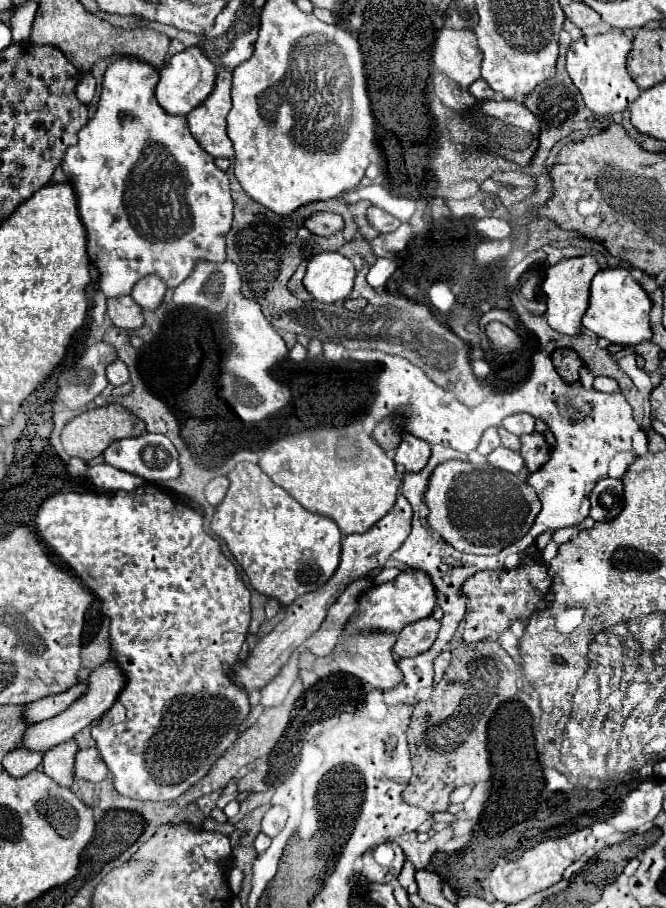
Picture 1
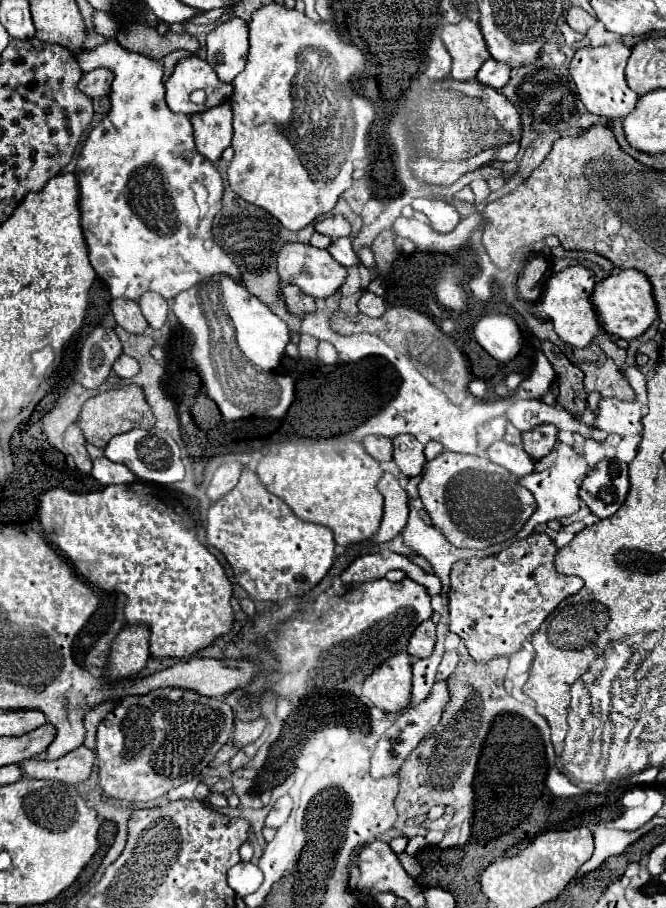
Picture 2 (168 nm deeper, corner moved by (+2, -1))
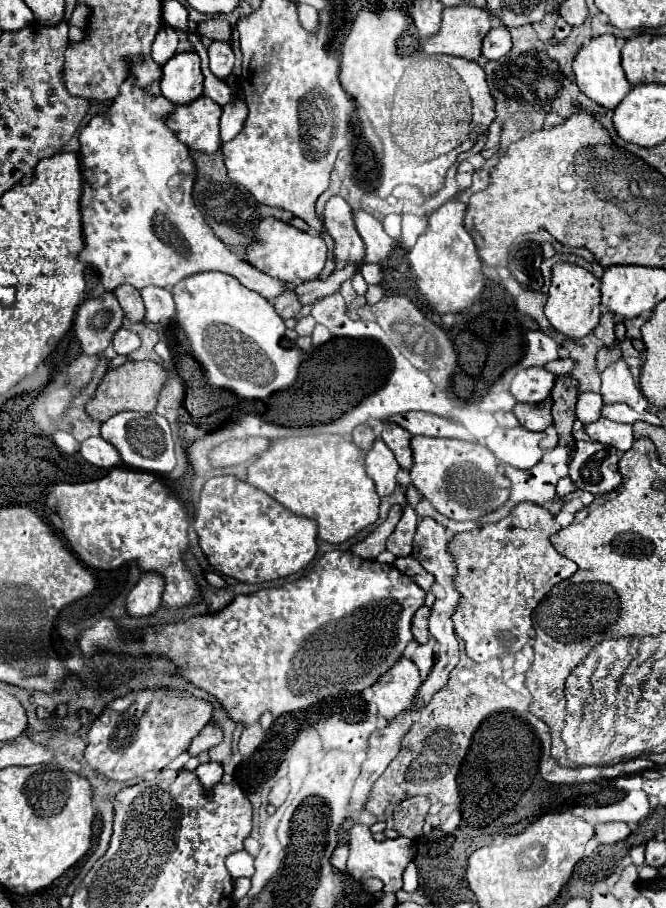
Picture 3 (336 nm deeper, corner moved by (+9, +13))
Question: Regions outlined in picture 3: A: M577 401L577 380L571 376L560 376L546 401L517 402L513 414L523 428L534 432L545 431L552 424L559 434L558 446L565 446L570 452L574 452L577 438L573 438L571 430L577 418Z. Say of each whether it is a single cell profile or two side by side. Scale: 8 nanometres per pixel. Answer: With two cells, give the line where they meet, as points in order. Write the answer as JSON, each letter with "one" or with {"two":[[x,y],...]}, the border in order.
{"A":{"two":[[550,397],[552,400],[552,423]]}}

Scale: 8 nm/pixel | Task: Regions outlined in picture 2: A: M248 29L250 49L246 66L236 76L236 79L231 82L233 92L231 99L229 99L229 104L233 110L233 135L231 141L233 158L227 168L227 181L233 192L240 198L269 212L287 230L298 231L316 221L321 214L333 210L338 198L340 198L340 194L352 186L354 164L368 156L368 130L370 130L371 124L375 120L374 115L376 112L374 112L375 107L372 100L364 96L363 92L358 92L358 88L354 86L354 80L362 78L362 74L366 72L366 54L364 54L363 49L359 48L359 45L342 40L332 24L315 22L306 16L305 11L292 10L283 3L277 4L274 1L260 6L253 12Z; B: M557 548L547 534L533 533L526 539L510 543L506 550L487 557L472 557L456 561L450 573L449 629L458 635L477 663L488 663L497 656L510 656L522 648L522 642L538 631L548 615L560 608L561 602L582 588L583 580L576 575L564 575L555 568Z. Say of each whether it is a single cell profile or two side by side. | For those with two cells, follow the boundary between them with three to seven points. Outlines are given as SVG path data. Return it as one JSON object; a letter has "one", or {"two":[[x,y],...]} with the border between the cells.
{"A":"one","B":"one"}

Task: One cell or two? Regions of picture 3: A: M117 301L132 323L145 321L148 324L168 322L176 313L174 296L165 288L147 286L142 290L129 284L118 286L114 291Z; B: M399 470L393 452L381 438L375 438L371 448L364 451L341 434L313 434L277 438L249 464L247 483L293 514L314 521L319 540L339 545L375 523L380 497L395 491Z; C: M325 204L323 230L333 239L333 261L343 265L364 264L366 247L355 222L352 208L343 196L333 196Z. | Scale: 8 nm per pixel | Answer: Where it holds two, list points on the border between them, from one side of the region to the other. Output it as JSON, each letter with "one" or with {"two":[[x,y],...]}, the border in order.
{"A":{"two":[[140,291],[145,310],[144,320]]},"B":{"two":[[366,451],[364,455],[365,470],[372,480],[379,497]]},"C":"one"}

